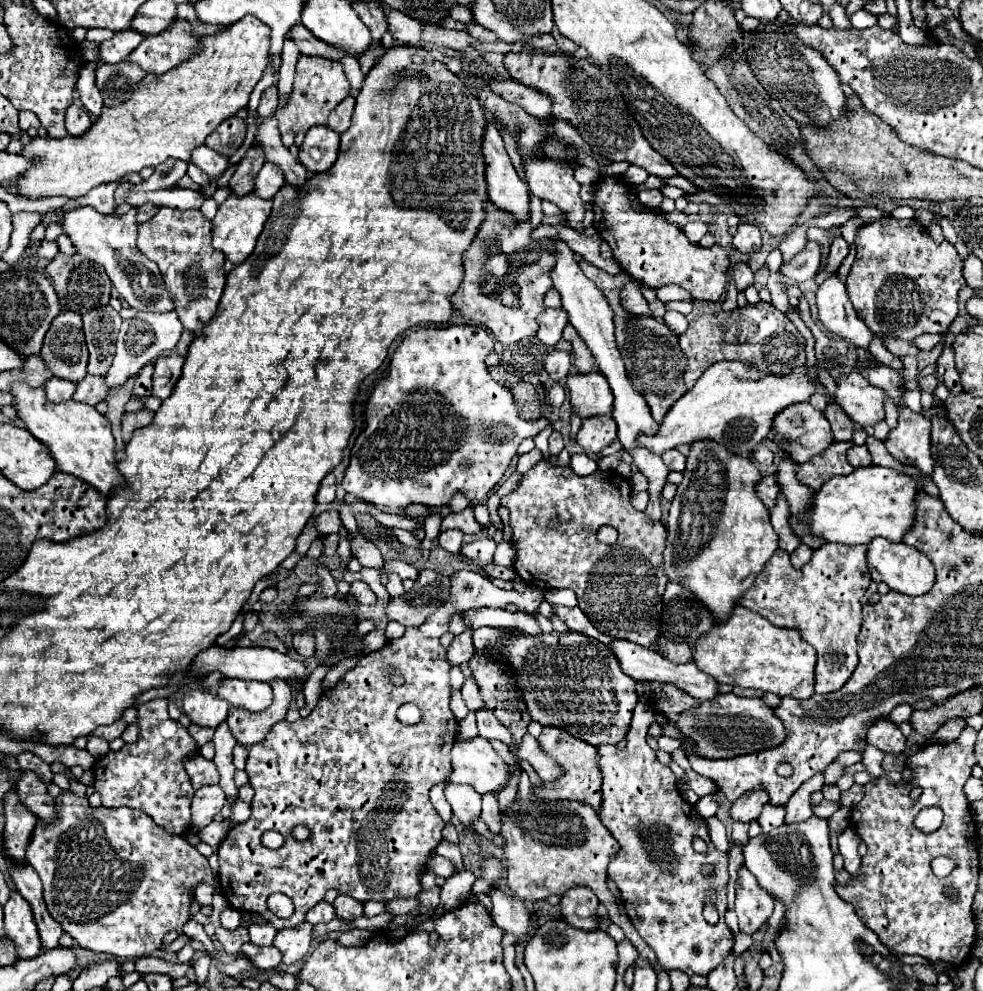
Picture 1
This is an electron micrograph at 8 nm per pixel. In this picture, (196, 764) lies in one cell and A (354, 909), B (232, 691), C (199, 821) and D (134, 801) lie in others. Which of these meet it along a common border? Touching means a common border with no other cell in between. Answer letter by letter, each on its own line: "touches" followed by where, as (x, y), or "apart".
A: apart
B: apart
C: touches (209, 784)
D: touches (186, 771)

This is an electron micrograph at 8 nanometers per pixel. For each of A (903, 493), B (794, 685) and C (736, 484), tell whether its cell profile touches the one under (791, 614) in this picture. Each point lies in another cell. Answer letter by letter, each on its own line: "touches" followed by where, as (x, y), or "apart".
A: touches (846, 544)
B: touches (788, 628)
C: touches (757, 574)

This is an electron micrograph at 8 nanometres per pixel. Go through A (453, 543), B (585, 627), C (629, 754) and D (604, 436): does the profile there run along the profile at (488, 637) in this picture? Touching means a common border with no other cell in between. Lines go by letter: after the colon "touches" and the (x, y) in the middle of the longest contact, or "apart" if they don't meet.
A: apart
B: touches (589, 637)
C: touches (631, 718)
D: apart

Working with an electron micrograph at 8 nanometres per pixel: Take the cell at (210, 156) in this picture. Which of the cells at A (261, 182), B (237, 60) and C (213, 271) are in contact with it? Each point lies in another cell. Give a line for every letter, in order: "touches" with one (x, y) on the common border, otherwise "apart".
A: apart
B: touches (192, 150)
C: apart

